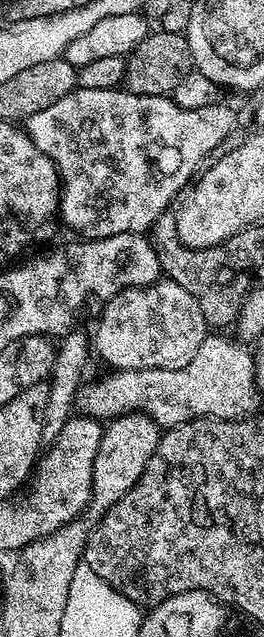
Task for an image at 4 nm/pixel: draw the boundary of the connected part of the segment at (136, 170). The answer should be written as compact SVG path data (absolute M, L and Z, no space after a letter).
M76 88L69 96L57 100L57 104L49 104L49 108L45 108L41 112L33 112L33 116L29 116L26 120L25 129L27 135L33 140L33 144L37 144L37 148L41 152L45 152L45 156L49 156L55 167L59 169L61 179L59 218L62 225L64 222L69 229L79 233L76 235L87 240L98 240L118 234L143 234L150 231L159 218L159 214L171 204L179 190L188 182L189 169L187 170L187 166L194 167L197 160L206 158L207 154L217 147L217 144L225 140L225 136L229 135L230 130L237 123L237 114L235 117L234 112L223 105L212 104L205 108L181 108L176 102L172 102L170 97L158 98L157 96L130 94L125 88L113 90L80 90Z

